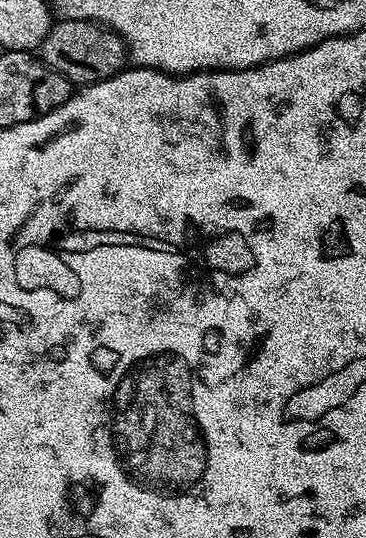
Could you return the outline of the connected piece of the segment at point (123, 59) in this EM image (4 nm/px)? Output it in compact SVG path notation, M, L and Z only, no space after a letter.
M61 19L54 22L49 35L42 41L39 57L55 73L63 73L74 85L88 85L109 79L122 70L127 63L127 48L124 39L99 23L84 19Z

